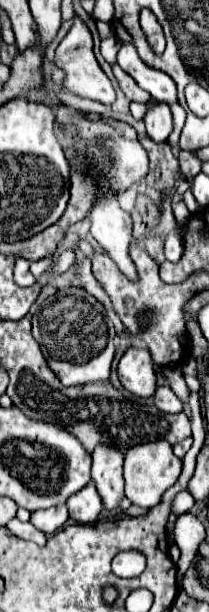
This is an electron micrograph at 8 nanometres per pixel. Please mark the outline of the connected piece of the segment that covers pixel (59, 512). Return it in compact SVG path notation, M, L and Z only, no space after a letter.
M65 505L51 507L51 509L39 509L39 511L31 513L31 523L39 531L43 531L45 535L57 533L65 525L67 519L69 519L69 515L67 515L67 507Z

